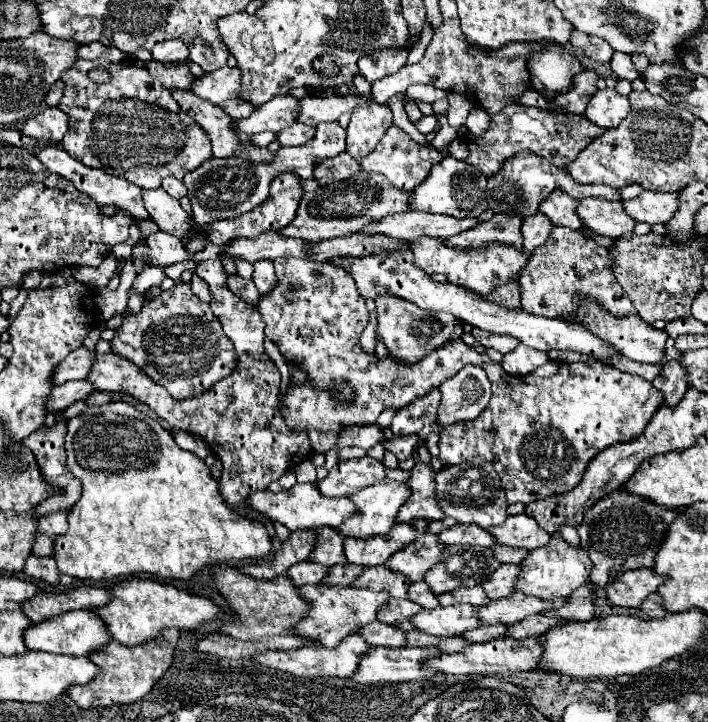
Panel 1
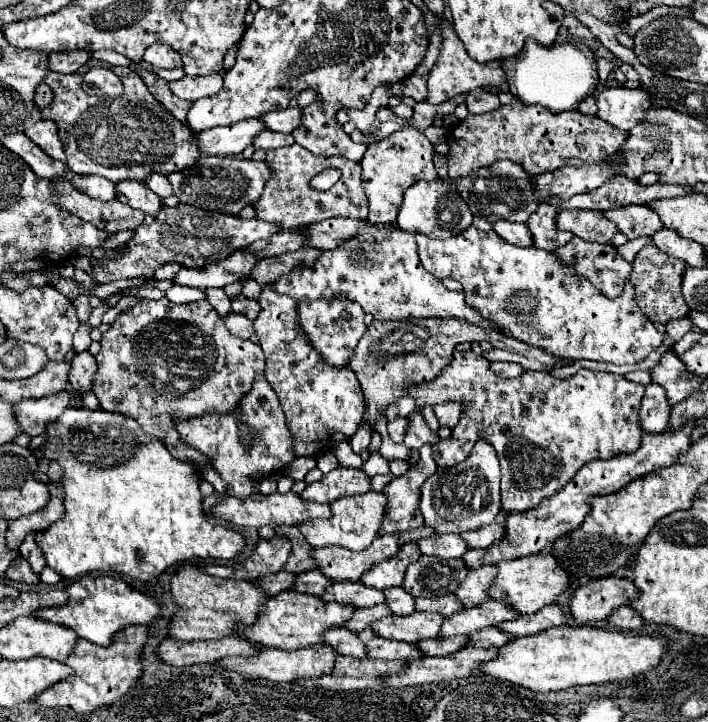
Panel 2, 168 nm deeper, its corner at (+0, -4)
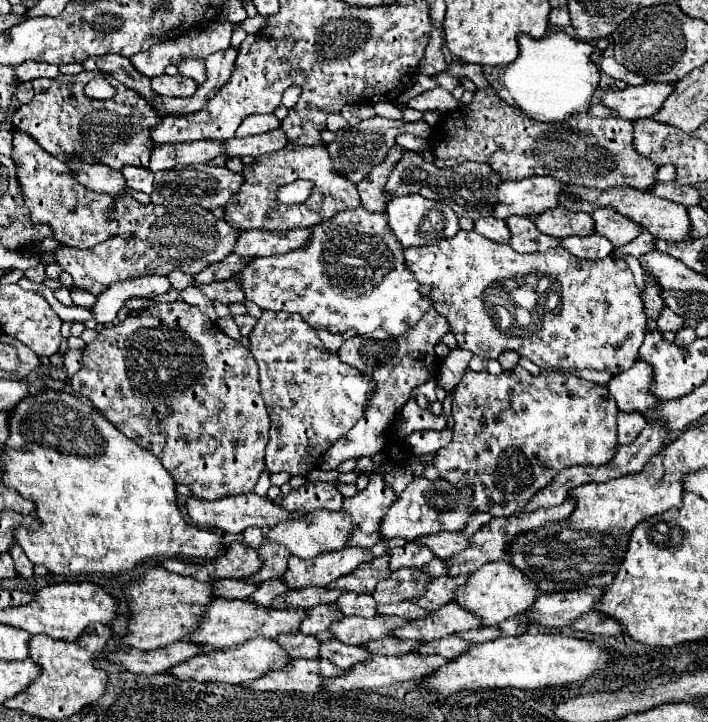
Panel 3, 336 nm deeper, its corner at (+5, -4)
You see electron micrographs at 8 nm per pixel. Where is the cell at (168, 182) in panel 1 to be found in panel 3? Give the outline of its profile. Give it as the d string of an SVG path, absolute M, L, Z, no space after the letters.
M127 165L127 169L123 169L121 173L125 175L125 181L131 189L153 193L153 173L149 169L137 169L137 167Z

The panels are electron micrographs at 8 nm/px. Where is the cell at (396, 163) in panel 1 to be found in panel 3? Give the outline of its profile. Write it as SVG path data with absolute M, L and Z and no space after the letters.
M395 143L389 149L387 157L379 165L375 165L363 177L363 181L357 185L359 195L361 195L361 203L363 203L363 207L367 211L371 211L371 213L385 213L385 209L387 209L387 195L389 195L385 185L387 185L387 179L389 179L391 171L395 169L399 159L403 157L403 153L405 153L405 149Z

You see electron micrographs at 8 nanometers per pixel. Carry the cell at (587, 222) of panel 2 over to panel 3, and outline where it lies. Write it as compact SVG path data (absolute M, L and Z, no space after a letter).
M561 207L541 213L535 219L535 225L541 233L559 237L559 239L573 237L573 235L587 237L587 235L595 233L595 225L593 225L593 219L589 213L573 213L573 211L561 209Z

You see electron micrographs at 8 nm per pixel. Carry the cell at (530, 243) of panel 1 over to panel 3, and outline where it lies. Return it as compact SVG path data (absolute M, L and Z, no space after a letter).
M495 217L477 219L475 231L487 239L497 241L497 243L509 243L511 241L511 231L507 229L507 223L503 219L495 219Z

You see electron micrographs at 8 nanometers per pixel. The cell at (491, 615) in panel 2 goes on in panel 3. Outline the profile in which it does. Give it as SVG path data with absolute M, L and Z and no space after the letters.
M449 603L443 605L441 609L433 611L433 617L425 617L425 619L415 619L409 621L409 625L397 629L395 637L399 639L415 639L415 641L435 641L453 633L461 633L461 631L469 631L469 629L479 629L481 617L473 615L471 611L467 611L465 607L461 607L459 603Z

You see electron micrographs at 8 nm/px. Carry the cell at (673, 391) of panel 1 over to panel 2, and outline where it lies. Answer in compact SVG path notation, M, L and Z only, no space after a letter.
M648 385L640 405L640 429L644 433L662 433L670 419L666 391L660 385Z

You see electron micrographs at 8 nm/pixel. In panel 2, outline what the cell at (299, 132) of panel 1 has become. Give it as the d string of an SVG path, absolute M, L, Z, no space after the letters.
M266 129L264 133L260 133L260 135L252 141L254 149L264 149L264 151L276 149L276 147L282 147L282 145L292 145L292 143L294 143L292 135L276 133L276 131L270 131L270 129Z

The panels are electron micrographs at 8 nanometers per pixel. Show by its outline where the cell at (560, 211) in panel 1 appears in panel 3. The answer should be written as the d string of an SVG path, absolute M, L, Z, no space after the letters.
M513 215L513 217L507 219L507 227L513 233L511 247L515 251L519 251L519 253L537 253L537 251L557 247L561 243L557 237L549 237L549 235L537 231L537 227L533 225L531 217Z

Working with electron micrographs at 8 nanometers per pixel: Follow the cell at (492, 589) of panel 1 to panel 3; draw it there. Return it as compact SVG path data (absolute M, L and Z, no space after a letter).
M443 575L443 577L437 577L429 585L427 593L423 597L419 597L419 599L413 599L413 601L417 601L417 605L421 605L425 609L433 609L435 611L435 609L451 603L453 597L455 597L455 591L459 587L463 587L467 583L467 579L469 579L469 575L457 575L457 577Z

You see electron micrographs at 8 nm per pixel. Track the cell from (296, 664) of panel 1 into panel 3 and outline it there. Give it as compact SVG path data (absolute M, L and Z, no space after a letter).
M255 637L253 641L247 641L245 645L239 645L237 649L225 649L225 651L209 651L203 655L195 655L193 659L187 659L185 663L171 669L175 677L195 679L195 681L221 681L221 683L251 683L257 677L267 675L273 669L283 669L291 663L291 655L273 639Z

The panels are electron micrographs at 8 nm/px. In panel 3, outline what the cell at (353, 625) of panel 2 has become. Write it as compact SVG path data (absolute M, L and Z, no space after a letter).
M323 603L323 605L311 607L307 621L301 621L301 633L305 633L305 635L317 635L317 633L329 629L331 623L341 621L341 619L343 619L343 613L333 603L329 603L329 605Z

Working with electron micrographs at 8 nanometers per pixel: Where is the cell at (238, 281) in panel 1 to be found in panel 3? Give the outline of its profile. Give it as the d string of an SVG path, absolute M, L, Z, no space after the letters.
M243 313L243 315L237 315L237 317L235 317L235 323L239 325L241 335L249 335L249 333L251 333L251 329L255 327L257 319L255 319L255 317L251 317L249 313Z

